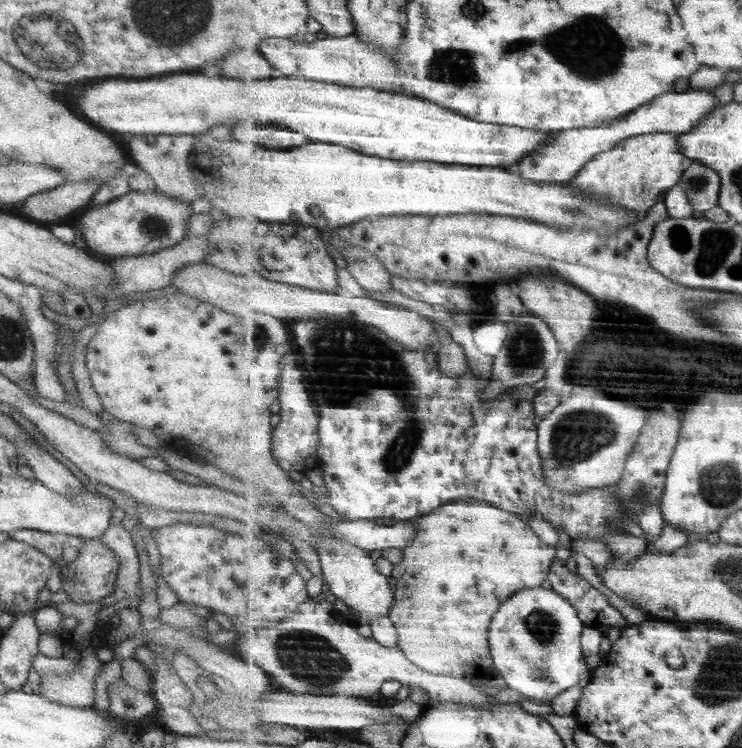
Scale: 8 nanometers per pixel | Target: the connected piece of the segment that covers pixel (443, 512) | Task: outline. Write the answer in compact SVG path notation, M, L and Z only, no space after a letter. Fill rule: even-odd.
M458 498L438 510L413 519L417 526L414 542L405 549L406 560L396 565L397 604L391 619L399 630L399 647L424 670L456 678L492 678L494 658L490 630L498 611L515 594L540 588L549 579L558 556L556 546L548 546L532 530L526 518L475 498Z

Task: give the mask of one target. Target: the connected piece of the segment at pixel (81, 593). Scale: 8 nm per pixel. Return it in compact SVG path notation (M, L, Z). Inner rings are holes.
M100 540L81 541L78 559L69 562L63 590L74 602L98 602L101 598L113 594L120 560L104 547Z

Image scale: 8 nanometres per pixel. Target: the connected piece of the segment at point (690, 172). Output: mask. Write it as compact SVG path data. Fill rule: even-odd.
M699 160L689 162L682 181L694 210L708 213L721 205L722 177L712 166Z

